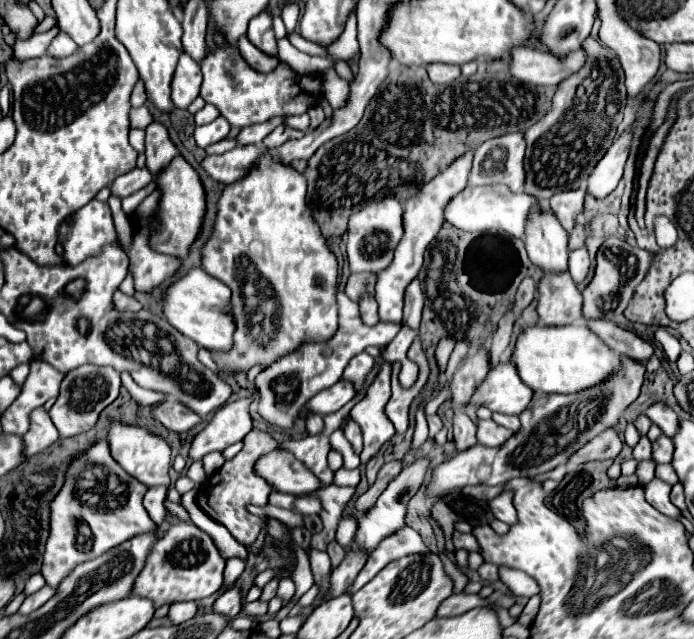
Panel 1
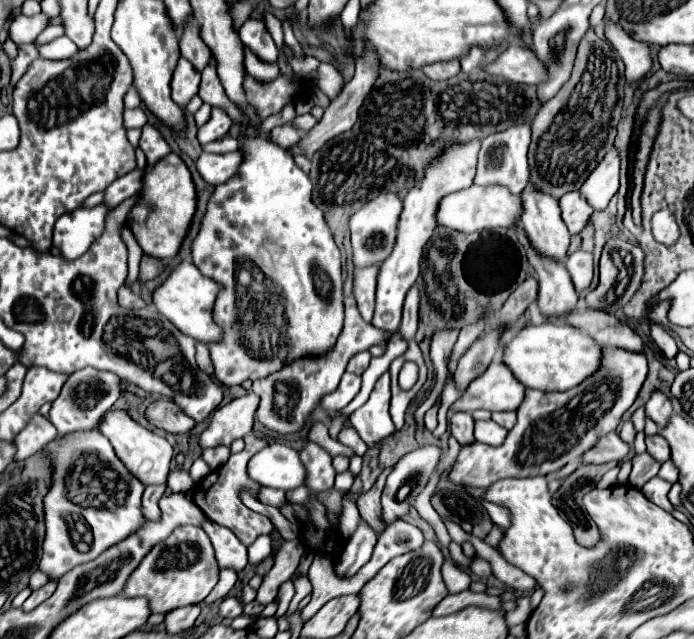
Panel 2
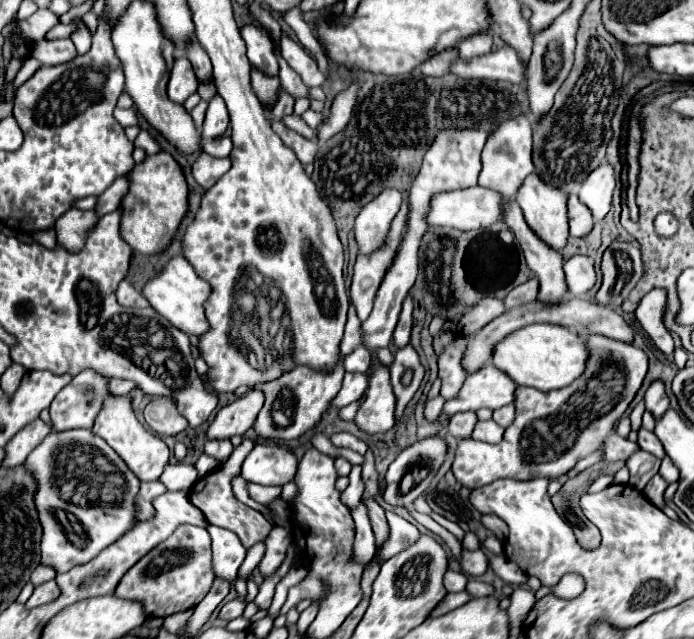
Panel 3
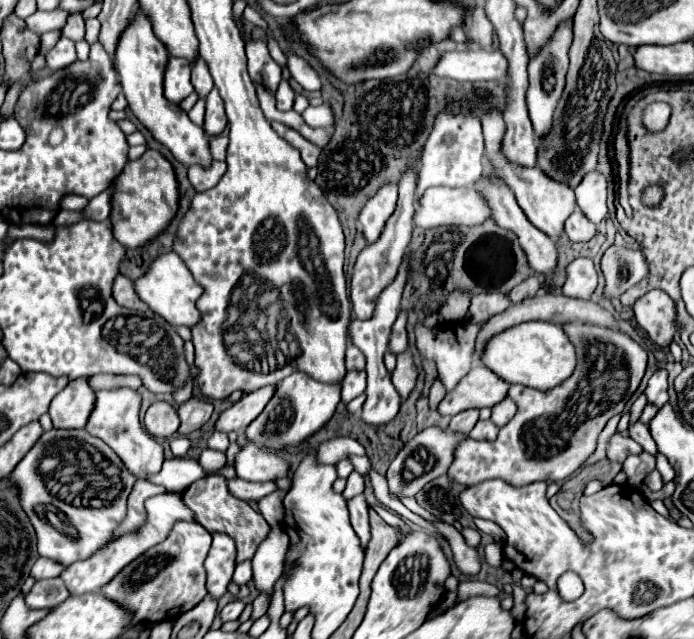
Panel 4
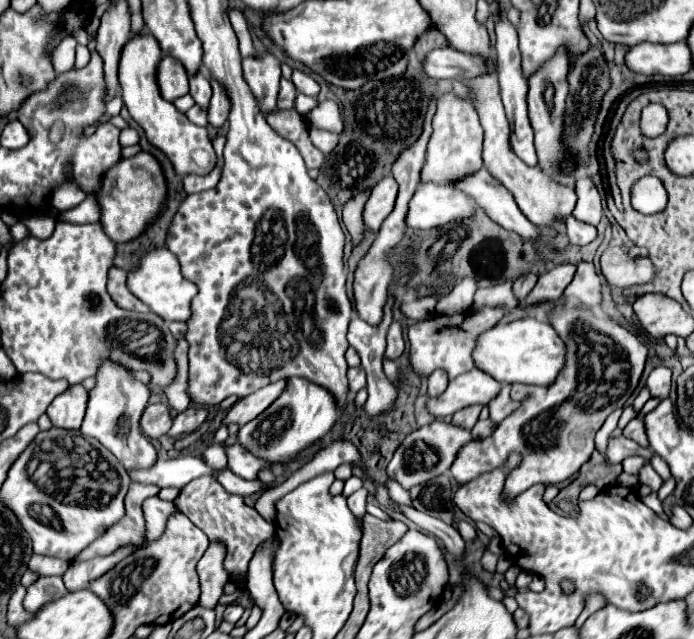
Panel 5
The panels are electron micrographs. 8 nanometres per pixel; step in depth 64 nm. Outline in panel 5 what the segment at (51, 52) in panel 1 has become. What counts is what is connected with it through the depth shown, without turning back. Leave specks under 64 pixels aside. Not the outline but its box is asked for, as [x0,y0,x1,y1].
[52,36,76,74]

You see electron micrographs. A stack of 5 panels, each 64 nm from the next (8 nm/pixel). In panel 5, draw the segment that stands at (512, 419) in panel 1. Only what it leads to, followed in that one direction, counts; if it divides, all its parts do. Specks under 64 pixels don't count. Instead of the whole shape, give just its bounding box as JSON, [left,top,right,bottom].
[488,384,516,424]

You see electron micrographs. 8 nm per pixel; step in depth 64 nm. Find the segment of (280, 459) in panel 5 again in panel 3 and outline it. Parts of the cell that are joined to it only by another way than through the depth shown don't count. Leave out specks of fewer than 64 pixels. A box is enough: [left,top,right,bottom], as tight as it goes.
[254,366,344,440]

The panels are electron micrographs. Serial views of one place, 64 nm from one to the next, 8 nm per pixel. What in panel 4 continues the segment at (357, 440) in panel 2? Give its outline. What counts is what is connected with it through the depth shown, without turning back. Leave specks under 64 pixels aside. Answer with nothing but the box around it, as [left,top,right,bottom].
[316,438,364,466]

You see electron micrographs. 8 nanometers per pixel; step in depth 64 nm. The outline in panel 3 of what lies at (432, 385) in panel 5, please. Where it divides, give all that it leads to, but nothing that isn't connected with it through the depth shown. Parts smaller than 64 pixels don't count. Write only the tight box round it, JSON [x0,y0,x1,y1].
[426,394,444,420]

